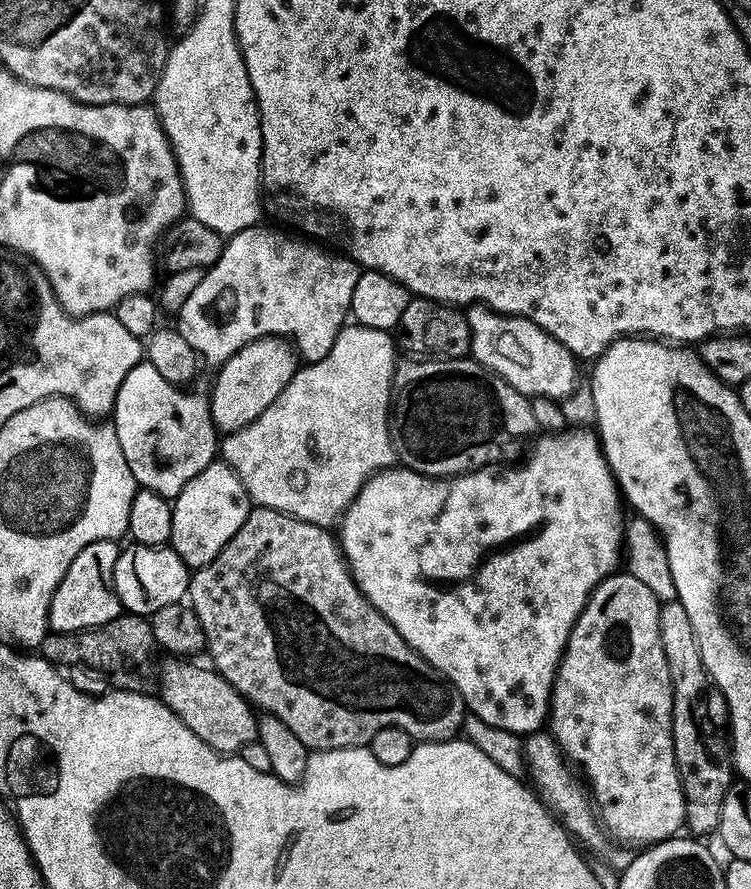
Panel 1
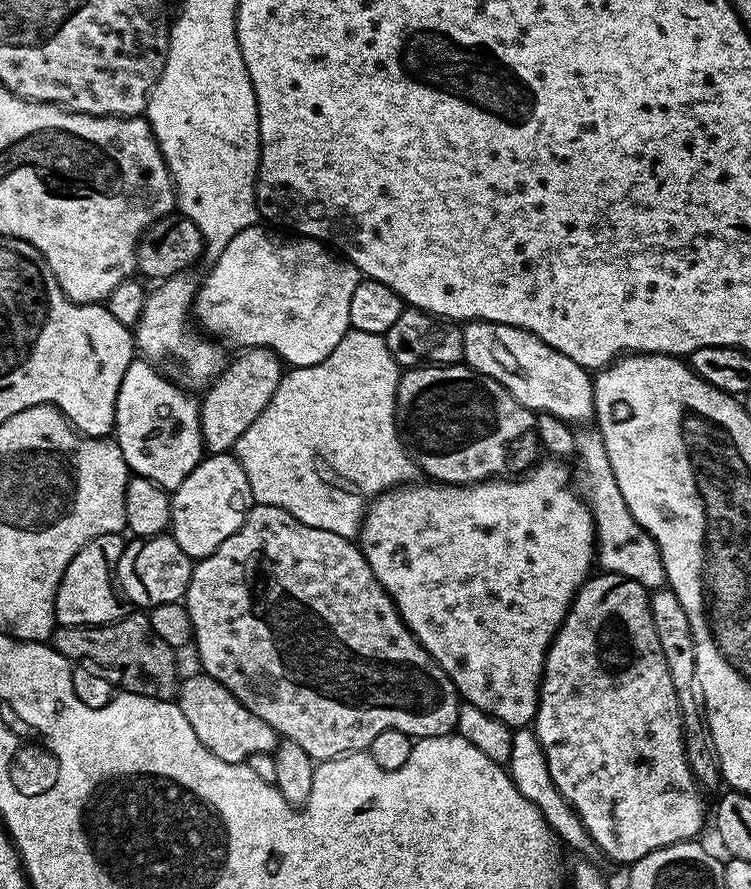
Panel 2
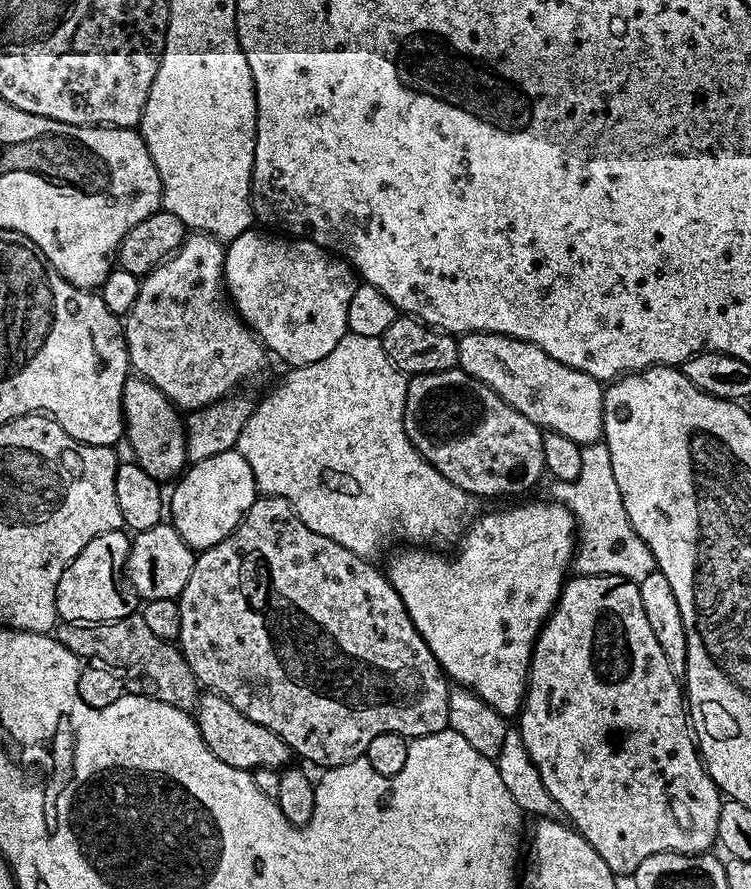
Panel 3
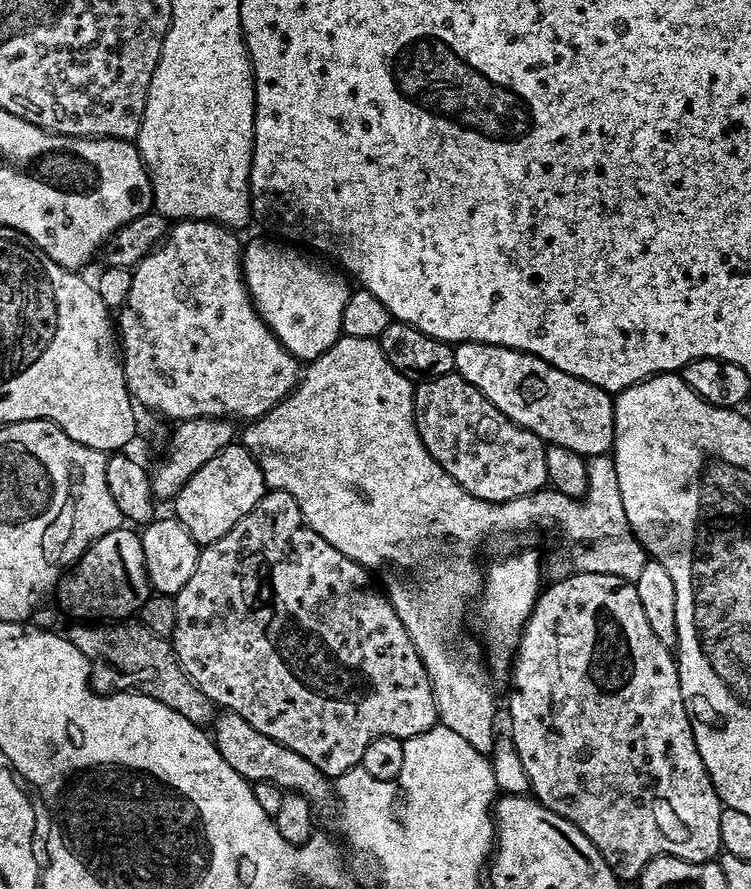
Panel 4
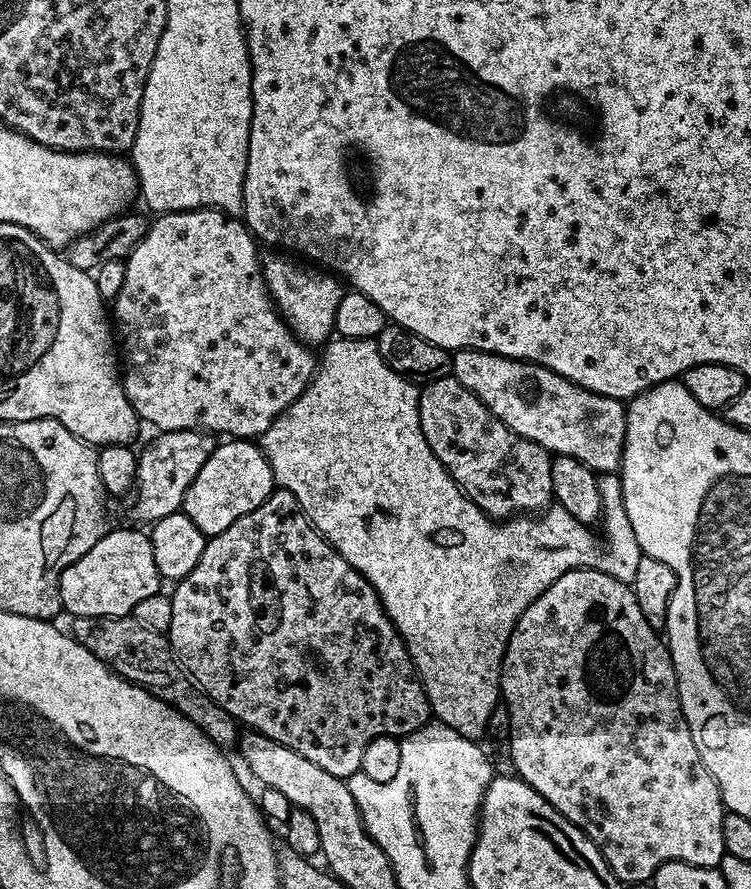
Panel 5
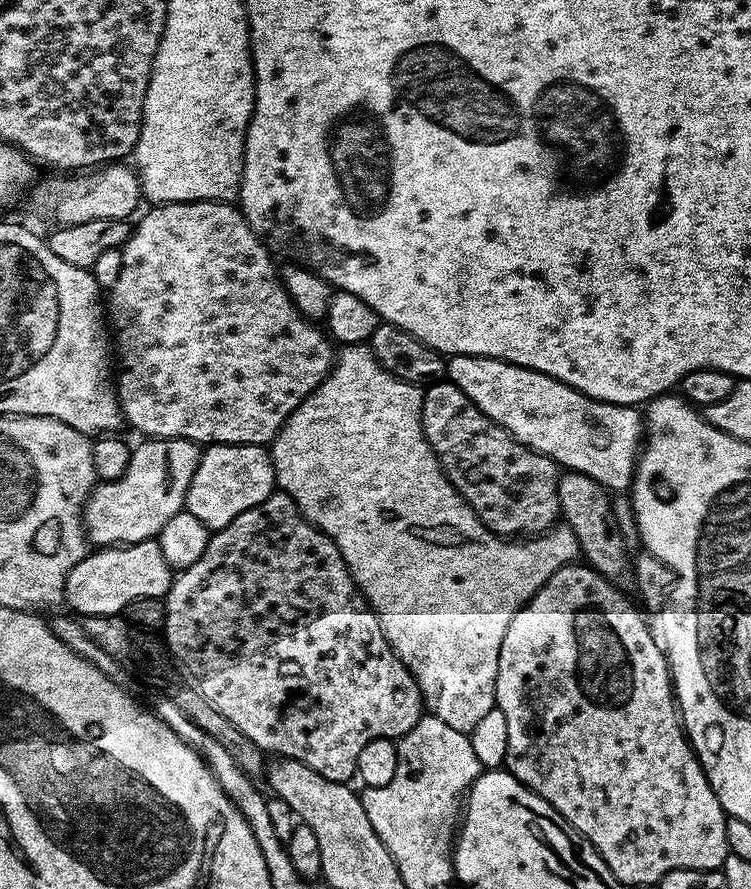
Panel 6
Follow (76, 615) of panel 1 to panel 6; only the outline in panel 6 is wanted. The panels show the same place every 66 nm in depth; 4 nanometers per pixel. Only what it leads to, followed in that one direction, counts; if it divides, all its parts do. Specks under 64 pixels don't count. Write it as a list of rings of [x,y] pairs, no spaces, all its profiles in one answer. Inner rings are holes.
[[[155,539],[137,544],[100,546],[89,551],[68,572],[64,598],[73,613],[85,616],[118,616],[142,598],[163,598],[174,579],[174,569],[162,558],[162,550]]]

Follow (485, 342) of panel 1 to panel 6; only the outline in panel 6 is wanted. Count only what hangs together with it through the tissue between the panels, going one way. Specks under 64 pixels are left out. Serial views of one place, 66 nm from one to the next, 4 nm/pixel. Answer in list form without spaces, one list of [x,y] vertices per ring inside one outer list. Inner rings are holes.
[[[450,356],[447,361],[447,379],[450,383],[458,386],[458,390],[462,390],[462,394],[466,394],[466,398],[470,398],[470,402],[474,402],[474,406],[478,406],[478,410],[486,414],[486,418],[502,426],[518,443],[542,453],[543,456],[549,456],[561,469],[581,472],[594,478],[594,482],[608,489],[609,493],[620,494],[616,492],[623,488],[624,491],[631,489],[632,478],[636,475],[638,453],[642,448],[642,437],[646,431],[639,407],[592,400],[561,380],[498,358]]]

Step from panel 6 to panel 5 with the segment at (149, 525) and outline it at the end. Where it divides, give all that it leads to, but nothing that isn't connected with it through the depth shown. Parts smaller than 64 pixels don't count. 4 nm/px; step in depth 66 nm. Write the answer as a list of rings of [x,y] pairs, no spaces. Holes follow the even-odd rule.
[[[174,430],[160,432],[153,444],[148,444],[139,453],[134,477],[134,497],[136,512],[147,522],[166,518],[166,514],[181,511],[184,495],[194,482],[198,470],[206,466],[206,458],[216,449],[218,440],[215,435],[199,430]]]

